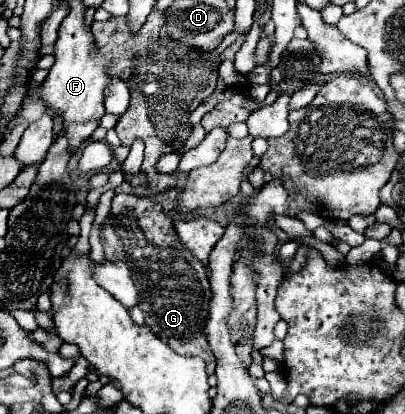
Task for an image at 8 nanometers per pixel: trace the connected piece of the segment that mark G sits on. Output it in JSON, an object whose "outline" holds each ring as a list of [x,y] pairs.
{"outline":[[[116,193],[112,197],[112,211],[108,221],[102,225],[100,231],[102,245],[106,259],[122,259],[132,271],[132,279],[136,281],[136,287],[140,291],[140,309],[146,315],[146,325],[162,339],[166,341],[176,353],[180,355],[198,355],[206,361],[208,373],[214,373],[216,361],[210,351],[210,345],[204,335],[204,325],[208,317],[208,301],[210,301],[210,285],[208,285],[208,271],[206,267],[178,241],[176,231],[172,227],[170,217],[162,211],[158,203],[154,203],[148,197],[136,197],[130,193]]]}

